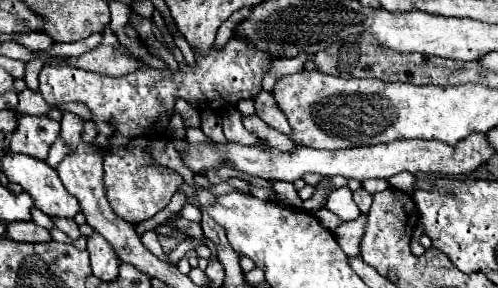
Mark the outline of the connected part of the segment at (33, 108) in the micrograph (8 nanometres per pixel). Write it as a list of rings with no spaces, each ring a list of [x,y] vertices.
[[[24,88],[22,92],[18,92],[18,106],[16,112],[18,114],[30,114],[30,116],[44,116],[52,110],[52,106],[46,104],[46,100],[42,98],[42,94],[38,90],[30,90]]]

